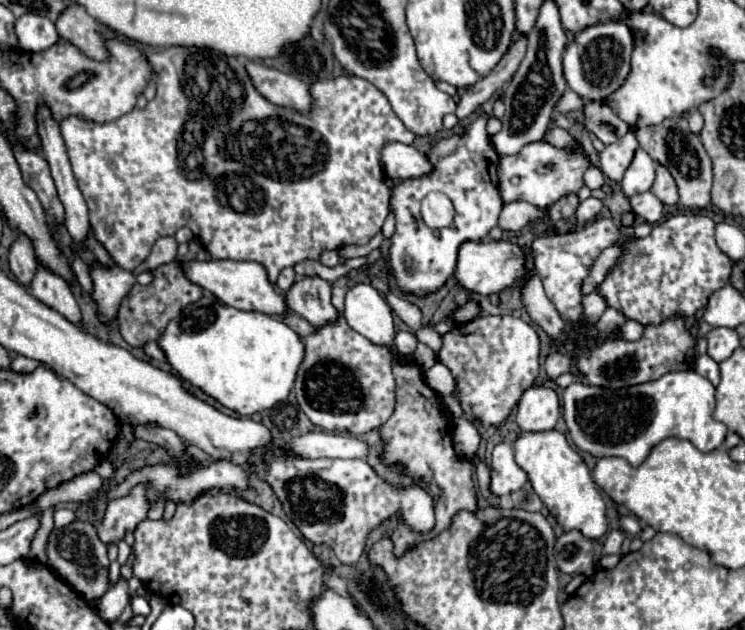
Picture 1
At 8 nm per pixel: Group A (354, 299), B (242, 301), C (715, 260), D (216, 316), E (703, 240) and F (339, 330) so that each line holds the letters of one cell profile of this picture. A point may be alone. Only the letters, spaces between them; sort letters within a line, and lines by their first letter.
A
B
C E
D
F

